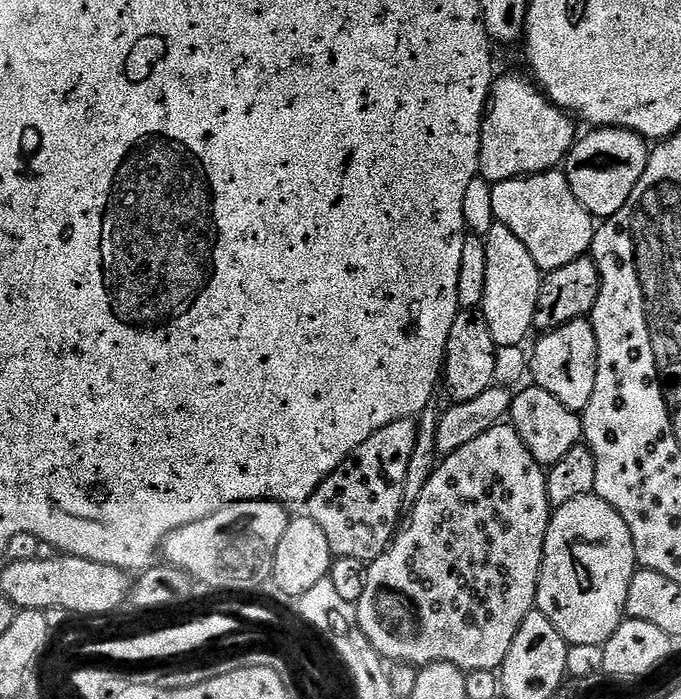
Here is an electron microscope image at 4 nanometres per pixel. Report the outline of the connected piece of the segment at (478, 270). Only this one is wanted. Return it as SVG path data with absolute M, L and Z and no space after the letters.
M475 234L465 235L462 242L462 267L458 270L458 302L461 310L450 326L450 338L444 351L442 369L443 387L448 387L449 401L461 404L478 398L487 388L496 384L494 364L496 343L490 338L490 326L486 326L483 311L468 312L468 308L479 309L486 294L486 246L484 237Z

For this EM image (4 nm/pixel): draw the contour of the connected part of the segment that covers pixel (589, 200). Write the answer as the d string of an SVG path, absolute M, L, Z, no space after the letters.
M597 128L589 133L589 136L581 135L573 144L562 168L570 182L570 190L574 190L574 198L578 198L582 206L586 206L593 218L607 218L618 214L618 210L626 206L626 198L634 194L634 186L638 186L638 178L642 178L642 170L646 170L650 144L637 132L625 128Z

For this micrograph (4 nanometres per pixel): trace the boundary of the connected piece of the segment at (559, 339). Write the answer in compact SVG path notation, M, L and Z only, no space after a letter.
M587 319L566 322L562 326L543 333L539 337L536 349L530 352L530 380L533 385L546 394L554 394L562 406L566 406L572 412L583 413L584 408L590 402L590 394L594 394L594 378L596 377L596 335L591 323Z

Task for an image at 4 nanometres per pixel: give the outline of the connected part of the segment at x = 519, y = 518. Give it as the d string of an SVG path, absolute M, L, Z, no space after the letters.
M508 422L494 425L490 430L486 430L486 434L478 434L474 442L466 442L462 450L447 453L437 463L430 482L426 482L426 490L422 490L422 498L418 498L418 502L411 505L402 530L397 531L387 550L367 565L365 590L362 591L360 600L354 605L358 622L362 626L362 634L366 634L374 650L380 653L385 661L413 666L453 664L463 668L465 673L478 670L496 672L504 665L506 654L510 654L510 646L514 646L514 638L522 622L526 622L526 614L533 612L536 606L538 578L542 570L542 558L546 546L546 530L554 511L546 494L547 485L548 478L545 469L532 457L530 450L526 450L522 438Z

